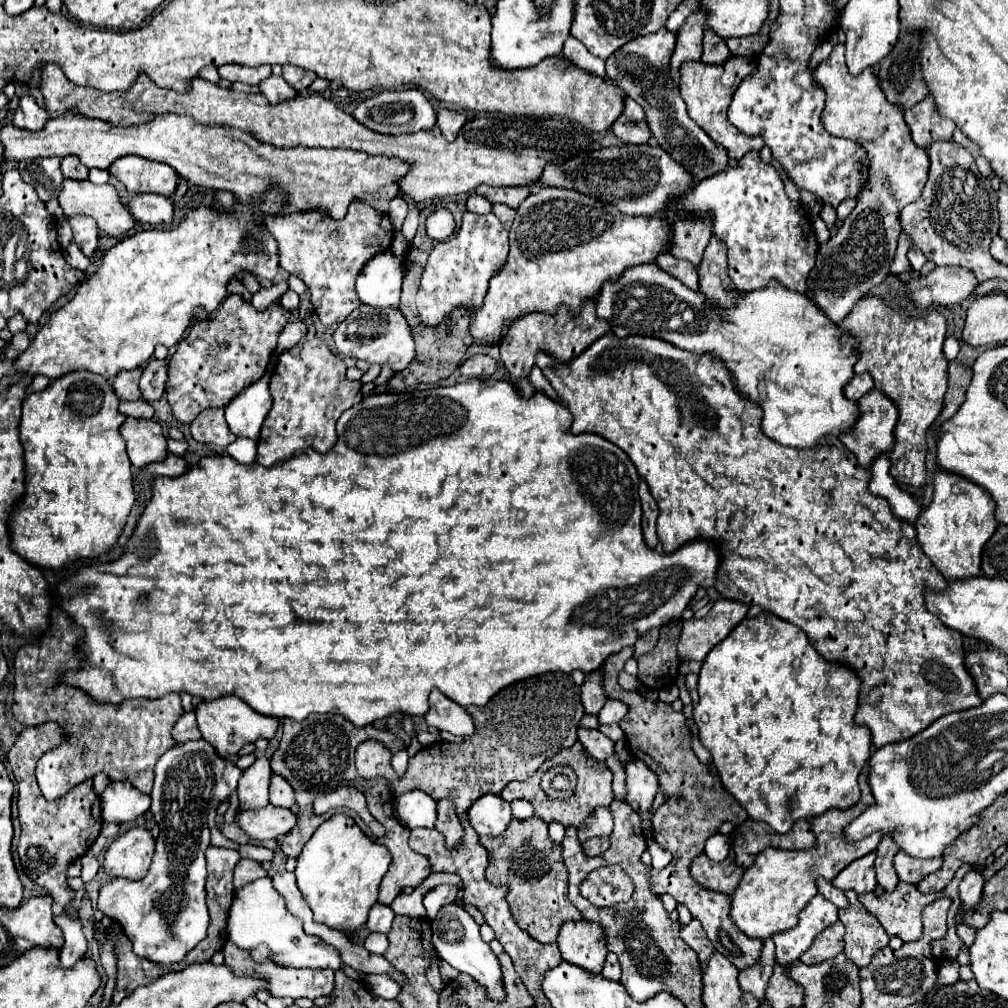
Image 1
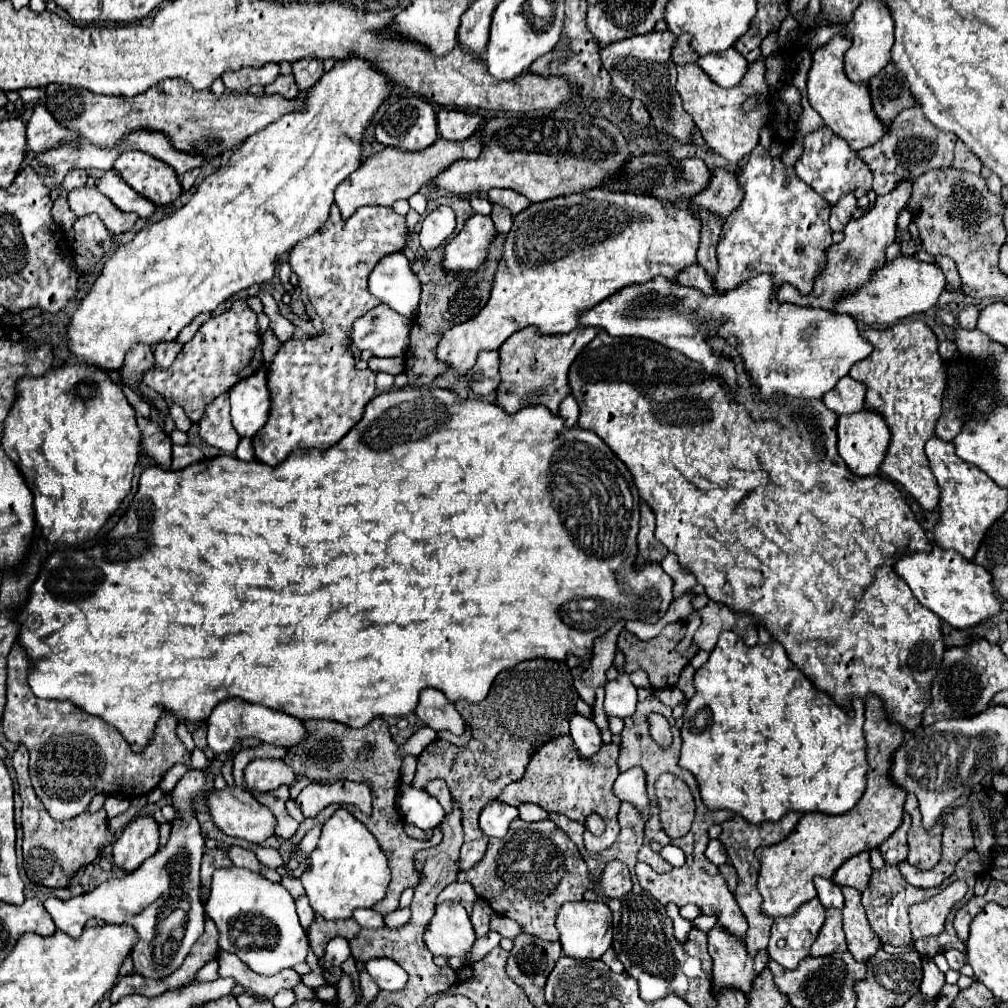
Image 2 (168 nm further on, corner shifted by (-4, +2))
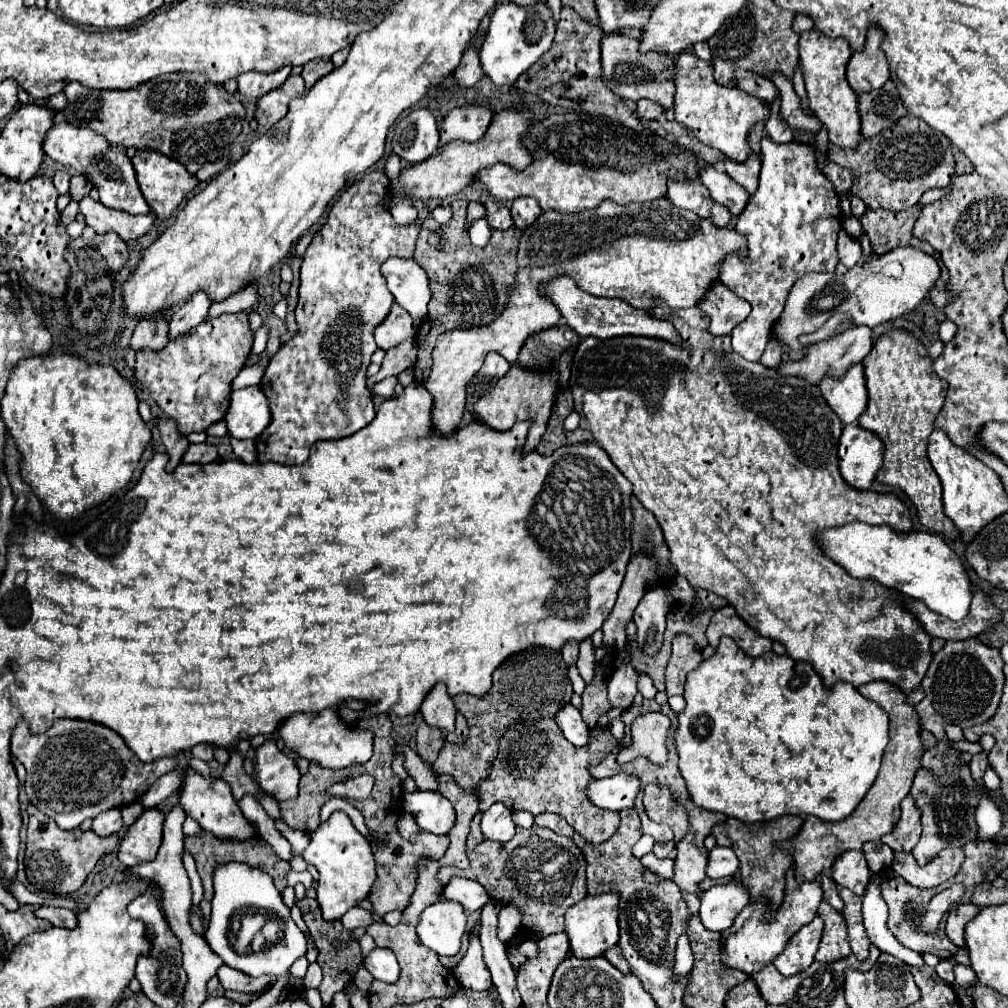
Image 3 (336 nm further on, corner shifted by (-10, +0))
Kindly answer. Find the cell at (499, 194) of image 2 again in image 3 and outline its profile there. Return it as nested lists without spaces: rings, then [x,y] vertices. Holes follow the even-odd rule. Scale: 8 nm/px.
[[[520,197],[520,199],[514,199],[512,205],[510,205],[510,211],[512,211],[514,225],[516,225],[518,229],[528,227],[528,225],[534,223],[534,219],[542,213],[542,209],[538,207],[538,201],[532,199],[532,197]]]

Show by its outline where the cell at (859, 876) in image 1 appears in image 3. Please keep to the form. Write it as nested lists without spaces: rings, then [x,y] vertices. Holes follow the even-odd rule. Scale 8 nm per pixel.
[[[846,851],[838,857],[838,861],[832,867],[832,879],[856,895],[864,895],[866,887],[870,883],[872,871],[868,869],[868,863],[864,859],[862,851]]]

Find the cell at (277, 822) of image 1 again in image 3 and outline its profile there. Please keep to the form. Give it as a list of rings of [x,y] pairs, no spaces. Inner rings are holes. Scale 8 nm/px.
[[[190,767],[182,793],[180,793],[180,805],[188,815],[192,815],[200,823],[202,829],[212,831],[214,835],[218,835],[222,839],[246,841],[246,839],[252,839],[258,835],[256,825],[244,817],[238,801],[232,797],[230,785],[224,779],[206,779]]]

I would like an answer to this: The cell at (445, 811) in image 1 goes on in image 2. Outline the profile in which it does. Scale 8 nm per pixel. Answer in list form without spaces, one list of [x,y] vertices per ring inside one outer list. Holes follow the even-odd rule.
[[[430,781],[426,787],[424,787],[430,795],[434,795],[438,799],[438,803],[444,807],[446,813],[452,811],[452,795],[448,791],[448,787],[444,785],[444,781]]]

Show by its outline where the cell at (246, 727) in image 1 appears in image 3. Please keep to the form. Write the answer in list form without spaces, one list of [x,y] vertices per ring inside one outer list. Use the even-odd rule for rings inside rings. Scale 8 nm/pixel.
[[[330,709],[322,713],[296,713],[278,727],[278,735],[286,743],[286,747],[298,757],[316,761],[318,765],[330,769],[342,769],[354,763],[364,763],[372,755],[370,733],[350,729],[350,725],[342,723],[342,719],[338,719],[338,715],[334,715],[334,711]]]

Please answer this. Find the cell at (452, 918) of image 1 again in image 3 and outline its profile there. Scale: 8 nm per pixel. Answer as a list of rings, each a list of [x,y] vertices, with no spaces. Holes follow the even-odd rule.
[[[438,901],[426,907],[418,923],[418,937],[422,945],[438,955],[456,955],[466,933],[464,909],[454,901]]]

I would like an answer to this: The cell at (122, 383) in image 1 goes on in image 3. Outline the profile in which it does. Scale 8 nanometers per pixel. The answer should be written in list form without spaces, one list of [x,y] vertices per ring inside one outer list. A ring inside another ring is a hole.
[[[146,319],[146,323],[138,323],[132,335],[132,349],[138,351],[162,351],[162,347],[166,347],[168,343],[168,323],[166,319],[162,319],[162,323],[150,323]]]

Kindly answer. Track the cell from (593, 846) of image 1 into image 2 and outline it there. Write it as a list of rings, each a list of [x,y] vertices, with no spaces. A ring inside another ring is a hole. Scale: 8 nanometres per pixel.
[[[560,735],[560,737],[554,737],[554,739],[552,739],[552,741],[546,741],[546,743],[544,743],[544,745],[540,745],[540,749],[536,749],[536,753],[532,753],[532,761],[528,761],[528,769],[526,769],[526,771],[524,771],[524,777],[522,777],[522,779],[520,779],[520,781],[512,781],[512,783],[510,783],[510,785],[508,785],[508,787],[504,787],[504,791],[502,791],[502,793],[500,793],[500,795],[498,795],[498,801],[504,801],[504,803],[508,803],[508,805],[514,805],[514,807],[518,807],[518,805],[520,805],[520,803],[536,803],[536,805],[538,805],[538,807],[542,807],[542,809],[544,809],[544,811],[548,811],[548,813],[550,813],[550,811],[556,811],[556,813],[560,813],[560,815],[566,815],[566,817],[568,817],[568,819],[572,819],[572,821],[578,821],[578,823],[582,823],[582,825],[583,825],[583,826],[584,826],[584,827],[585,827],[585,832],[584,832],[584,844],[585,844],[585,847],[586,847],[586,849],[587,849],[587,850],[588,850],[588,851],[589,851],[589,852],[590,852],[590,853],[600,853],[600,852],[601,852],[601,851],[603,851],[603,850],[604,850],[604,849],[606,849],[606,848],[608,848],[608,847],[610,847],[610,845],[612,845],[612,844],[613,844],[613,843],[614,843],[614,841],[616,841],[616,839],[617,839],[617,837],[618,837],[618,835],[619,835],[619,832],[620,832],[620,827],[619,827],[619,824],[618,824],[618,820],[617,820],[617,815],[618,815],[618,809],[620,809],[620,801],[618,801],[618,799],[616,799],[616,797],[614,797],[614,791],[612,791],[612,785],[614,785],[614,781],[616,781],[616,777],[618,777],[618,765],[616,765],[616,759],[618,759],[618,745],[614,745],[614,743],[604,743],[604,745],[602,745],[602,749],[600,749],[600,751],[598,751],[598,753],[596,753],[596,757],[580,757],[580,753],[576,753],[576,747],[574,747],[574,741],[572,741],[572,739],[570,739],[570,737],[568,737],[568,735]],[[590,813],[596,813],[596,815],[600,815],[600,817],[602,817],[602,819],[604,819],[604,823],[605,823],[605,824],[606,824],[606,829],[605,829],[605,831],[604,831],[604,833],[603,833],[603,834],[602,834],[602,835],[600,835],[600,836],[595,836],[595,835],[593,835],[593,834],[592,834],[592,833],[591,833],[591,832],[590,832],[590,831],[589,831],[589,830],[588,830],[588,829],[587,829],[587,827],[586,827],[586,826],[585,826],[585,823],[586,823],[586,817],[588,817],[588,815],[590,815]]]

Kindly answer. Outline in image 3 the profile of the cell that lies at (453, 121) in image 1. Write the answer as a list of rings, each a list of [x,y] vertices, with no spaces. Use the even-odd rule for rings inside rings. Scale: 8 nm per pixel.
[[[464,105],[450,109],[440,125],[440,145],[436,153],[440,152],[444,143],[454,139],[462,139],[468,143],[482,139],[490,121],[492,121],[492,111],[480,105]]]

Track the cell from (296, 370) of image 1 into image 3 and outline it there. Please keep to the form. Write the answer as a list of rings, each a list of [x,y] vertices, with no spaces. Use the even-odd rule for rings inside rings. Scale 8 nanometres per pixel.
[[[374,171],[370,175],[366,175],[364,179],[356,181],[354,185],[350,185],[340,197],[338,201],[330,207],[328,211],[328,219],[324,223],[324,227],[314,235],[312,243],[308,245],[304,259],[302,259],[302,271],[300,271],[300,299],[298,299],[298,307],[296,307],[296,321],[298,321],[298,333],[282,345],[282,349],[270,359],[270,365],[264,371],[264,377],[260,381],[262,391],[266,393],[268,401],[270,401],[270,409],[272,409],[272,421],[266,427],[266,431],[262,431],[262,435],[256,439],[256,449],[258,449],[258,461],[266,463],[266,461],[276,461],[282,465],[300,465],[308,459],[308,451],[316,441],[330,441],[330,439],[342,439],[348,435],[354,435],[356,431],[360,431],[362,427],[366,427],[374,417],[376,417],[376,409],[372,403],[372,393],[368,391],[366,385],[366,367],[370,365],[370,355],[376,351],[376,341],[374,341],[374,327],[378,323],[382,323],[382,319],[390,313],[390,307],[394,303],[394,297],[390,295],[390,291],[386,291],[386,285],[382,283],[382,275],[380,275],[380,265],[388,259],[388,257],[412,257],[414,253],[414,245],[420,233],[420,225],[398,225],[390,211],[384,207],[384,187],[388,187],[388,177],[384,175],[384,171]]]

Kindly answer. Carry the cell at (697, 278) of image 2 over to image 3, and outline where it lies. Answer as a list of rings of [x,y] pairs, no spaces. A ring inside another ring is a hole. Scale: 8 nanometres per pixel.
[[[712,283],[704,299],[696,305],[710,317],[710,333],[712,335],[730,335],[730,331],[740,325],[752,311],[750,303],[740,299],[734,291],[720,283]]]

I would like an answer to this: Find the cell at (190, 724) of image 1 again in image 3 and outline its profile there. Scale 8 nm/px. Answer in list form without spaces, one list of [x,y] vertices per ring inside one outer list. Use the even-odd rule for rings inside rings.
[[[200,743],[200,745],[192,747],[192,755],[206,761],[206,763],[210,763],[214,759],[214,747],[210,743]]]

